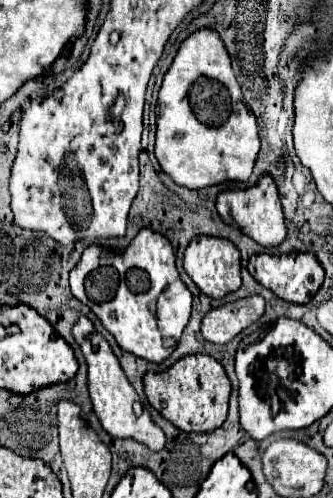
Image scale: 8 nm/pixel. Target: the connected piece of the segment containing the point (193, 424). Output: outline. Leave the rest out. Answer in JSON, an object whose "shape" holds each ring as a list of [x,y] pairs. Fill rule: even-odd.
{"shape":[[[188,355],[164,373],[148,373],[144,377],[144,391],[150,405],[184,433],[208,433],[218,429],[226,421],[230,379],[222,365],[210,355]]]}

